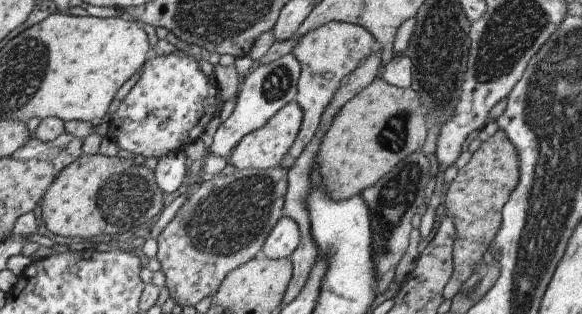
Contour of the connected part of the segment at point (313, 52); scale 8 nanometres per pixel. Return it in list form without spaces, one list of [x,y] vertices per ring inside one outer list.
[[[329,22],[316,27],[296,39],[290,53],[300,65],[296,101],[303,110],[303,121],[293,145],[280,162],[289,171],[305,151],[317,131],[320,119],[328,103],[338,91],[343,79],[353,73],[377,47],[377,38],[363,26],[349,22]]]

